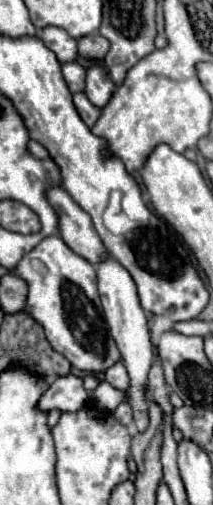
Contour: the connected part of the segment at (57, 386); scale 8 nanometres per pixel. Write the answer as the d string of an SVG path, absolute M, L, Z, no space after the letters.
M69 373L65 377L57 377L51 387L43 393L39 407L43 411L59 409L61 413L79 411L89 401L89 393L83 389L83 379Z

